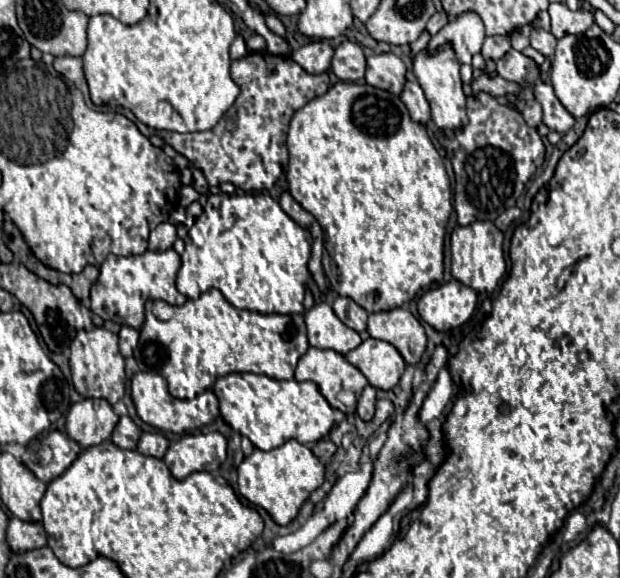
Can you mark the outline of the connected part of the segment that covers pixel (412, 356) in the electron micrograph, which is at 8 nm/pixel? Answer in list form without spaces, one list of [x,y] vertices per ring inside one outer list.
[[[407,308],[369,314],[367,332],[371,338],[393,344],[403,360],[411,366],[415,366],[425,352],[425,330]]]

